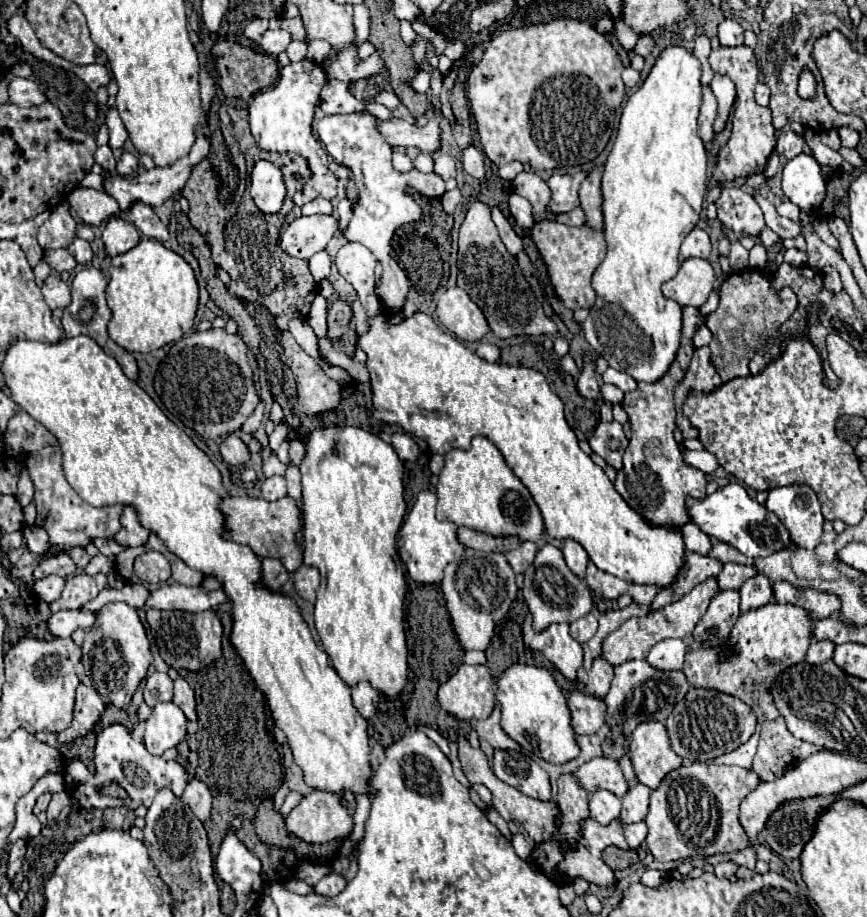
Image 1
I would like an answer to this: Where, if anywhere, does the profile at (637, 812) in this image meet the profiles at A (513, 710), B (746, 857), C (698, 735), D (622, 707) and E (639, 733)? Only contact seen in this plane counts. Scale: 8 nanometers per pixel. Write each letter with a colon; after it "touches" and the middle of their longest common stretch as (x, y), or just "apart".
A: apart
B: apart
C: apart
D: apart
E: touches (645, 785)

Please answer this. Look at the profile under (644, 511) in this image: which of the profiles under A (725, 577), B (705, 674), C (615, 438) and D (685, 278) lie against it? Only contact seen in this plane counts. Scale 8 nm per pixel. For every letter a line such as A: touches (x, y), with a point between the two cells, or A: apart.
A: apart
B: apart
C: touches (621, 460)
D: touches (690, 306)

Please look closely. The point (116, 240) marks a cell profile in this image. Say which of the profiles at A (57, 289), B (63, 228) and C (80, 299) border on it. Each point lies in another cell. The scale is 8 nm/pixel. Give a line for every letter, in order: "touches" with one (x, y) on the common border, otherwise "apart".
A: apart
B: apart
C: apart

